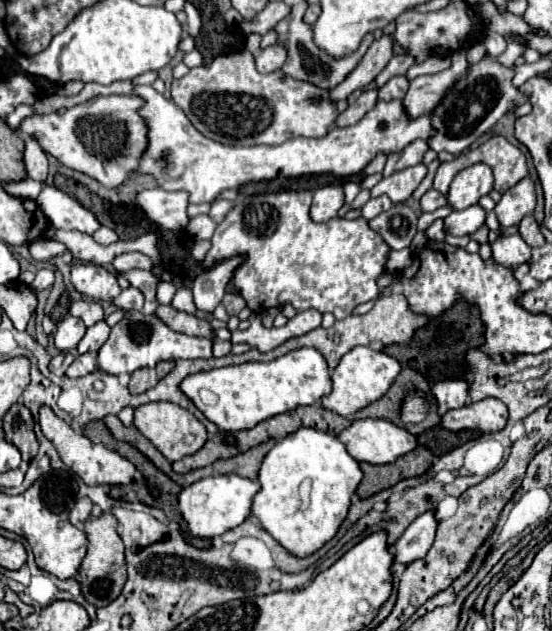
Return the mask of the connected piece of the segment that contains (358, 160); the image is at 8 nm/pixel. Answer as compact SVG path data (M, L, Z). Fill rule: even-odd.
M133 84L133 94L143 98L143 106L137 112L149 128L149 144L135 174L153 176L159 188L189 192L193 204L211 204L223 190L239 188L247 182L273 180L281 174L285 178L305 174L359 174L379 152L399 152L413 140L427 140L435 134L427 116L409 120L399 100L377 100L377 104L355 126L335 126L319 140L291 138L279 146L227 146L203 136L177 104L167 100L153 86Z

